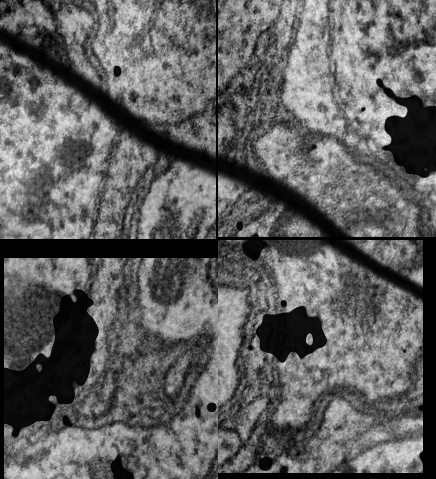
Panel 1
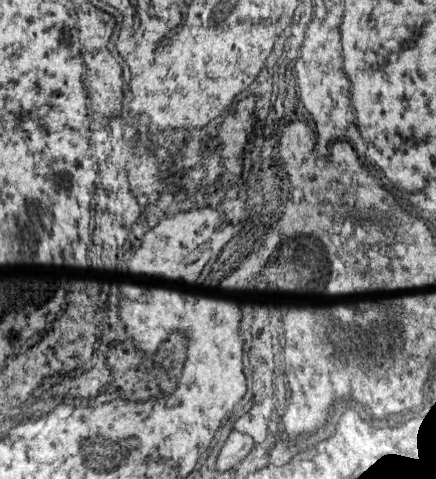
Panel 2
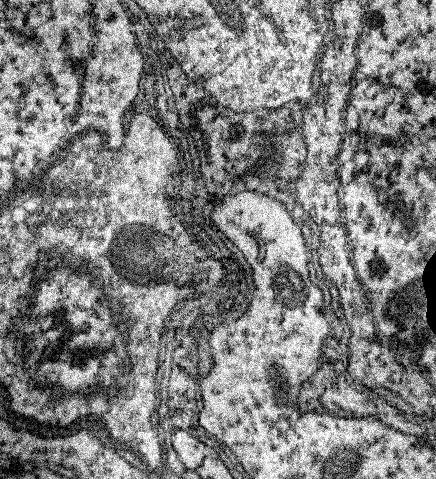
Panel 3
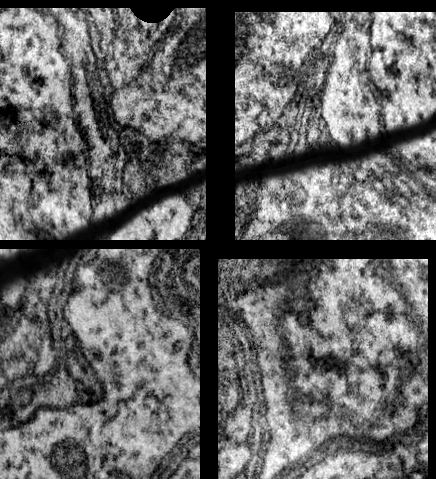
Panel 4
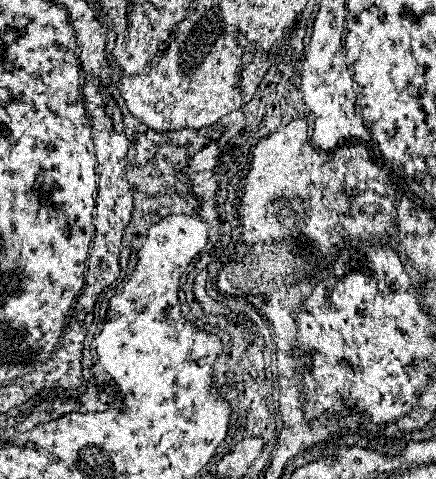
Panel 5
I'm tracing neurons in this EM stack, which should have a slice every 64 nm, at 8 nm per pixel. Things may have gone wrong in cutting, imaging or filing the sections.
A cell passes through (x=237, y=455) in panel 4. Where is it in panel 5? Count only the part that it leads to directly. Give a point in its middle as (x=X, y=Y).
(x=234, y=464)

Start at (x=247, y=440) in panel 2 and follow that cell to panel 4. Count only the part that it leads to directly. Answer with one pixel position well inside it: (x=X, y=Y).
(x=192, y=471)

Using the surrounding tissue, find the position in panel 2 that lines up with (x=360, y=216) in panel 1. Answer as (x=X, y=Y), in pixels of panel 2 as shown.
(x=369, y=226)

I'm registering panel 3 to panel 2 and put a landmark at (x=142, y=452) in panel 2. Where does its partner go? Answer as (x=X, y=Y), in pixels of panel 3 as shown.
(x=306, y=469)

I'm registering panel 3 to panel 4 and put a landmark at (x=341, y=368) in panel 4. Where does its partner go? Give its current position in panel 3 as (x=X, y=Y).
(x=79, y=361)

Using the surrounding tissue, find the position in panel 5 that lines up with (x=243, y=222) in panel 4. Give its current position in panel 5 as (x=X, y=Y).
(x=242, y=232)

